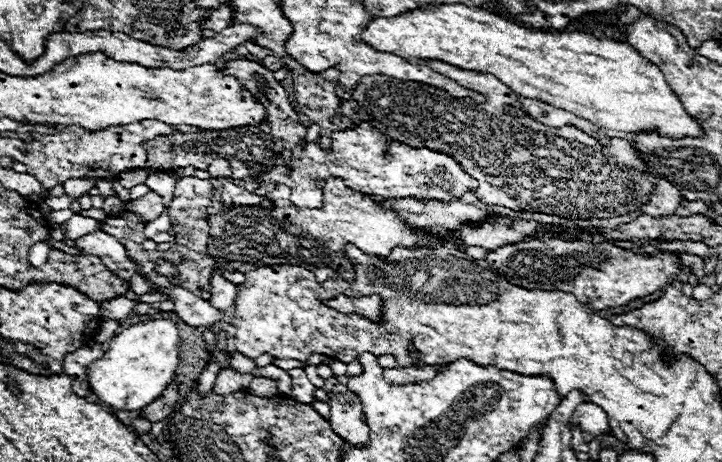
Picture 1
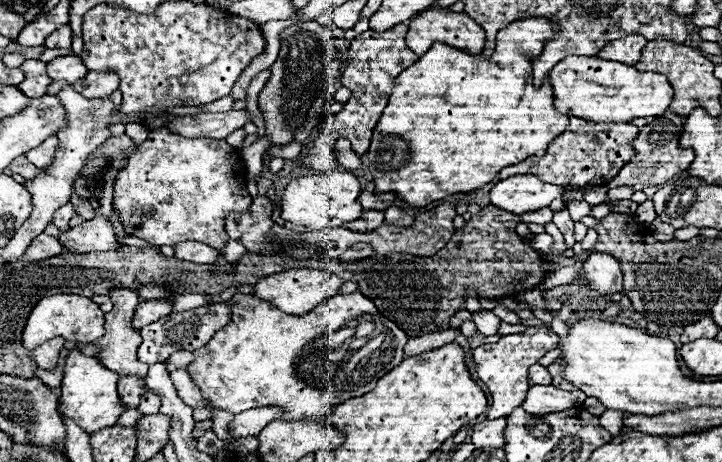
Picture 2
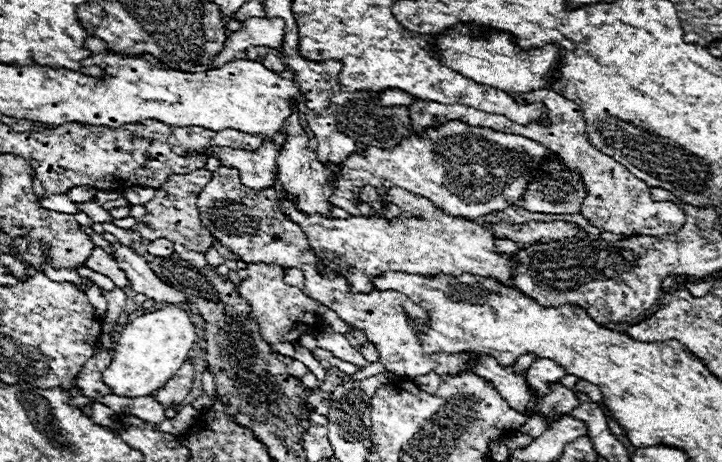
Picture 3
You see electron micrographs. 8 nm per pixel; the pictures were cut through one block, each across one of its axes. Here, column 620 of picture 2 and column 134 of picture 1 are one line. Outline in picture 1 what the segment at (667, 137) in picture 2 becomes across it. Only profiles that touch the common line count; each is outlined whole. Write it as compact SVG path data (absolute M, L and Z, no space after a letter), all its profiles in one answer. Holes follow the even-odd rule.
M240 126L240 128L228 128L228 130L202 130L196 128L192 132L176 130L170 136L158 136L146 142L146 170L126 170L122 178L118 178L118 184L124 188L132 188L136 184L144 184L148 176L176 170L184 166L194 166L198 170L206 170L210 178L232 178L232 180L246 180L246 178L258 178L266 172L270 172L274 166L282 164L282 142L266 134L260 126ZM210 134L222 134L218 138L210 138Z

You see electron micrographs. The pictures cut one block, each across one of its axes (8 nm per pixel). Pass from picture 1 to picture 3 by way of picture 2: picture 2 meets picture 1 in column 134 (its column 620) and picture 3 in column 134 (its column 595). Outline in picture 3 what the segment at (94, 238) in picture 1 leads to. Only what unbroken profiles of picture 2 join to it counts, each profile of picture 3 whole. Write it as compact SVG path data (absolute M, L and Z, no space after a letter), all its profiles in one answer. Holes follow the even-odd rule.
M104 234L104 238L114 246L116 254L118 254L118 268L122 268L130 280L130 288L134 292L140 292L140 294L146 294L148 298L156 300L156 302L168 302L168 304L182 304L182 302L188 302L186 296L174 288L170 288L168 284L164 284L150 268L148 268L148 262L138 256L134 250L126 248L124 244L118 242L118 238L114 238L112 234Z

